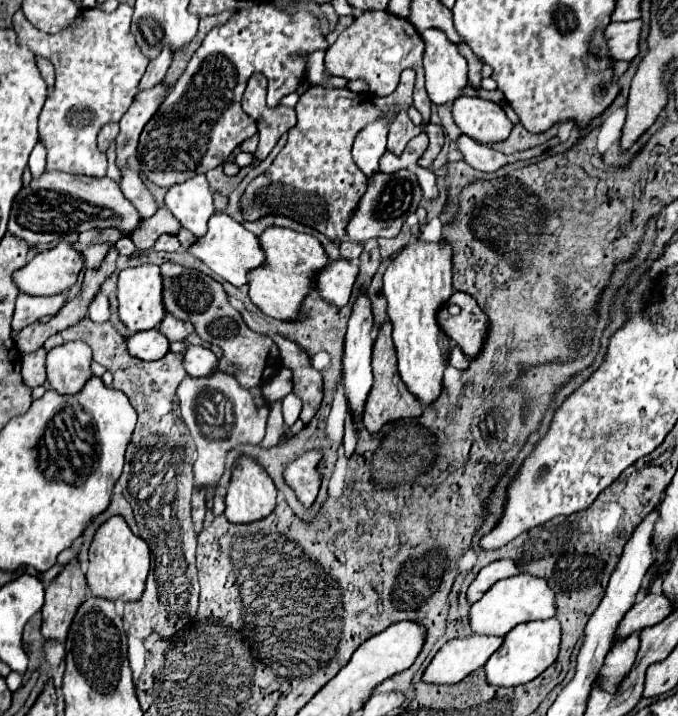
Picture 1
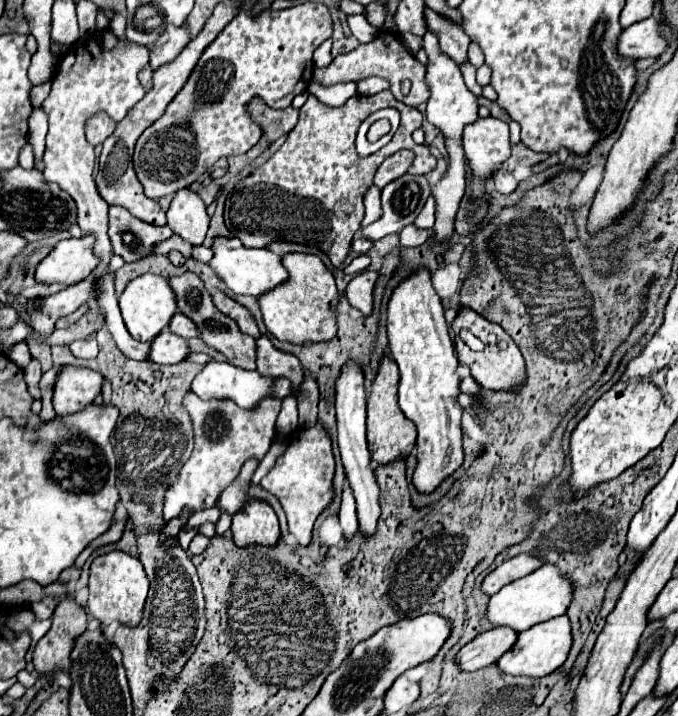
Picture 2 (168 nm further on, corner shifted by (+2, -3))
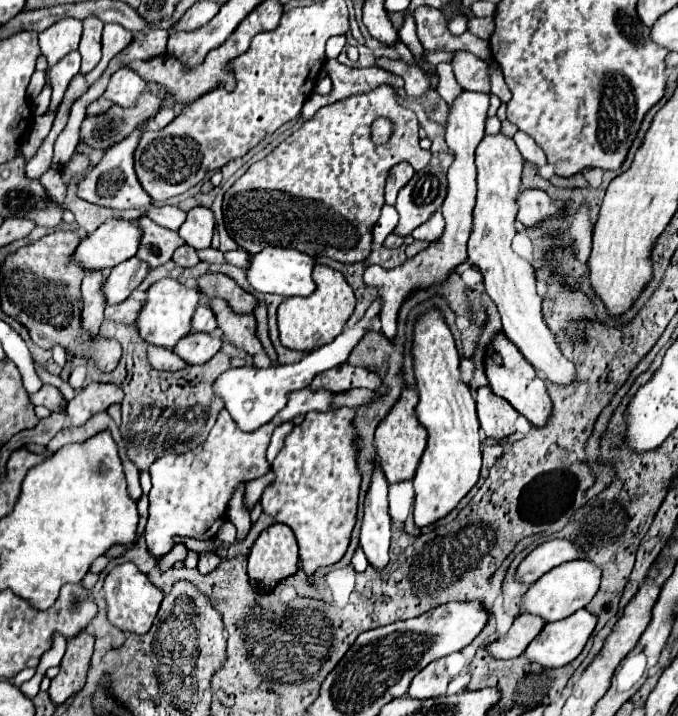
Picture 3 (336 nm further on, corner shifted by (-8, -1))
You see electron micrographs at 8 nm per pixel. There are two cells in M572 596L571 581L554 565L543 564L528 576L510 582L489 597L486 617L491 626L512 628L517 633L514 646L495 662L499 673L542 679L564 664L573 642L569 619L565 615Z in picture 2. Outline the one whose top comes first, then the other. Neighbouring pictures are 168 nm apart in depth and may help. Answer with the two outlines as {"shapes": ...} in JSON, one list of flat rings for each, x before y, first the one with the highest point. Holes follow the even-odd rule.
{"shapes":[[[543,564,528,576,518,578,503,586,499,592,489,597,486,617,493,627,508,627,516,633,522,632,534,624,565,615,572,601,571,581,563,576,552,564]],[[563,615,517,633,517,639,507,652,495,662,499,673,527,679,542,679,557,670,567,660,572,647,572,633,568,616]]]}

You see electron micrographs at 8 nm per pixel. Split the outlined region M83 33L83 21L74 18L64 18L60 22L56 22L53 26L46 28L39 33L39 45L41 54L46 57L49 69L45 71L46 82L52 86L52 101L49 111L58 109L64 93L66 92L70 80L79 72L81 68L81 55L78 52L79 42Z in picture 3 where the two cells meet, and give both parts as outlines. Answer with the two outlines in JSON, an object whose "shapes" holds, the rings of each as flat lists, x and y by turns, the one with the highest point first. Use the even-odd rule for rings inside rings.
{"shapes":[[[64,18,53,26,39,33,41,54,46,57,48,66,56,64,78,49,83,33,83,21,74,18]],[[76,49,70,54,66,54,65,58,58,60,56,64,45,71,46,82,52,86,52,101,49,105,49,111,58,109,58,105,71,82,70,80,79,72,80,68,81,55]]]}

